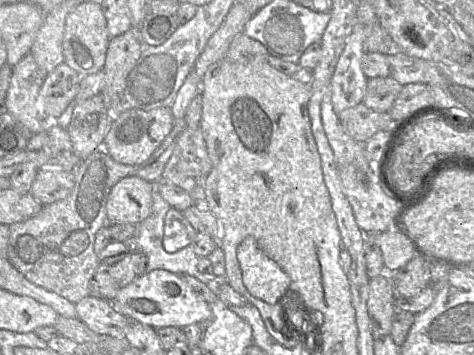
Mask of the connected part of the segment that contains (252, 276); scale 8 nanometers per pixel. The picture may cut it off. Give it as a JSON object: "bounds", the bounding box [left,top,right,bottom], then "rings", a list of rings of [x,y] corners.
{"bounds":[237,236,291,304],"rings":[[[247,236],[237,248],[242,281],[256,298],[273,304],[288,295],[291,279],[285,270],[268,257],[253,236]]]}

